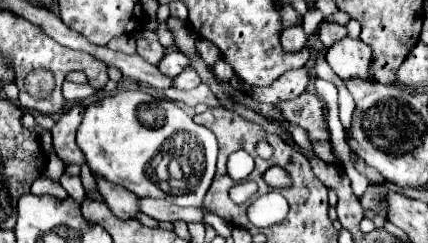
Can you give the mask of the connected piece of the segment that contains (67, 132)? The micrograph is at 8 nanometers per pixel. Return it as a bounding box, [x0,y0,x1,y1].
[50,105,84,165]

